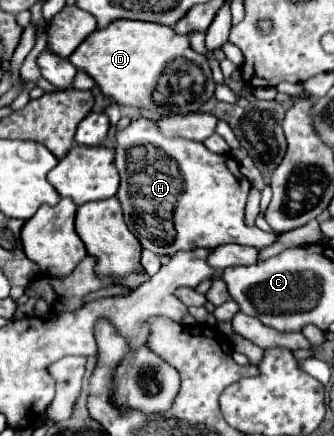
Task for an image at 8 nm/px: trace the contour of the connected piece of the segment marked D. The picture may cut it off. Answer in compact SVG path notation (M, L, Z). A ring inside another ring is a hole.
M117 19L105 29L93 31L69 61L89 73L115 103L139 107L157 113L157 117L171 115L173 107L179 113L197 113L215 91L207 57L191 49L189 37L177 35L171 27L159 23Z

